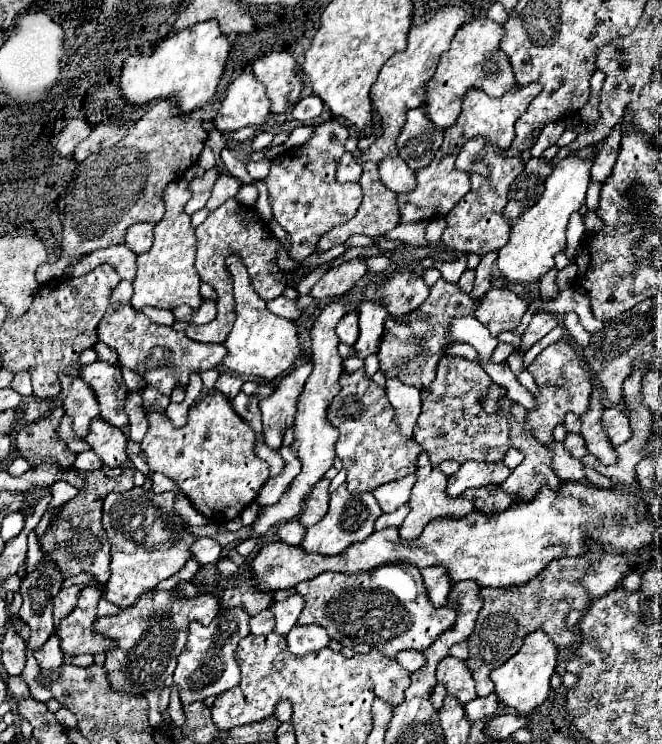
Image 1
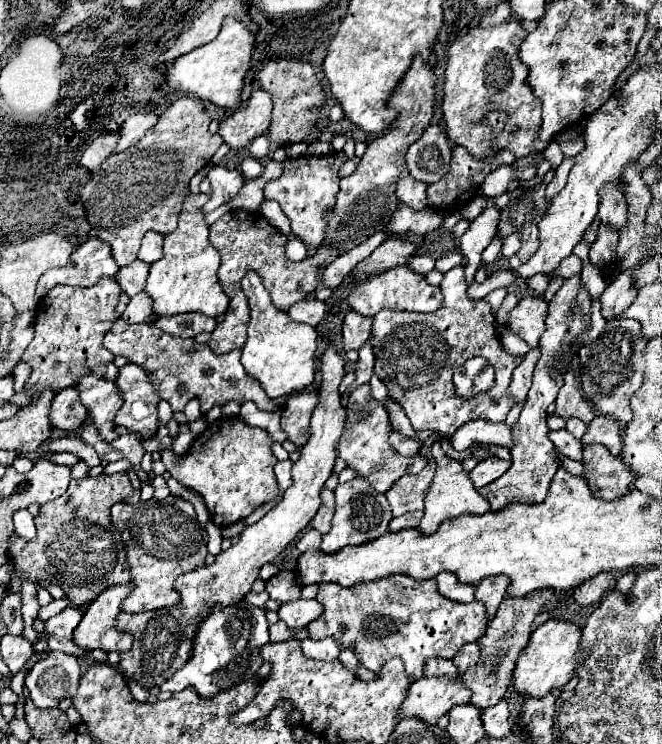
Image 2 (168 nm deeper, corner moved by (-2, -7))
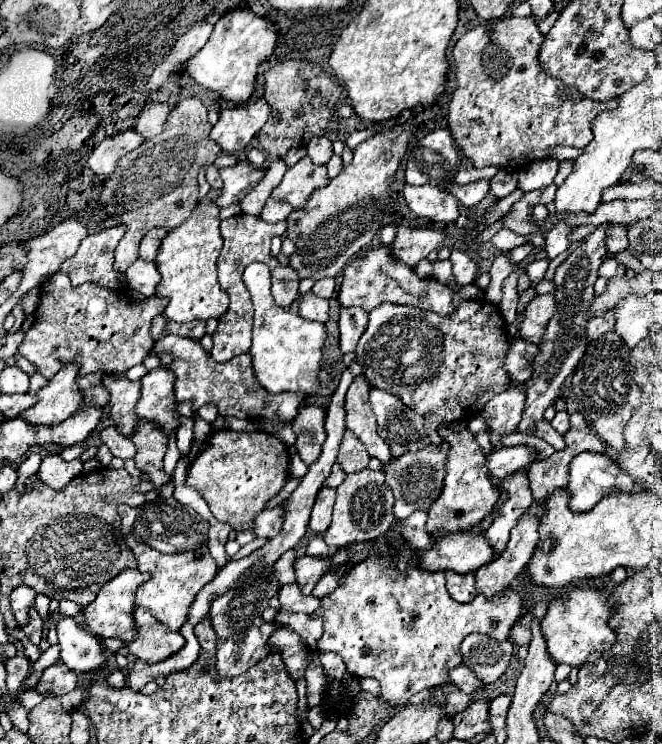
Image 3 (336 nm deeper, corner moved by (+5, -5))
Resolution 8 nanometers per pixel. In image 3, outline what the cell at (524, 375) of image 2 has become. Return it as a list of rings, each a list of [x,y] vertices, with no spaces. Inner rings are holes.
[[[518,387],[506,389],[504,393],[492,397],[490,403],[486,403],[486,409],[482,411],[488,429],[496,431],[500,437],[516,433],[518,421],[522,419],[524,411],[524,399],[526,397]]]

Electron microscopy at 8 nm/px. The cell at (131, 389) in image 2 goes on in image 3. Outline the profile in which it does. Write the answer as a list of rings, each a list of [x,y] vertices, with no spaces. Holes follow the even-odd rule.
[[[152,369],[142,379],[142,399],[136,405],[136,415],[146,421],[160,423],[164,433],[171,434],[178,429],[178,403],[174,401],[174,373],[168,369]]]

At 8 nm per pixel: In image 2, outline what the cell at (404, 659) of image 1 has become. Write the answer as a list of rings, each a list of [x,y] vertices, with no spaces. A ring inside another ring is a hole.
[[[427,659],[423,667],[423,677],[441,677],[441,675],[453,675],[459,677],[455,665],[447,659]]]

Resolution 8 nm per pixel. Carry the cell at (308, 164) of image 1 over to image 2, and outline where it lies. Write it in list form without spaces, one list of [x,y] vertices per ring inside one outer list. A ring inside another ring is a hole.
[[[335,151],[331,155],[315,157],[303,155],[297,159],[283,161],[283,173],[277,179],[271,179],[265,185],[265,199],[273,199],[281,205],[283,213],[291,221],[291,233],[299,237],[307,249],[317,249],[325,239],[327,231],[327,217],[325,213],[333,211],[333,203],[339,191],[339,169],[345,163],[345,153]]]

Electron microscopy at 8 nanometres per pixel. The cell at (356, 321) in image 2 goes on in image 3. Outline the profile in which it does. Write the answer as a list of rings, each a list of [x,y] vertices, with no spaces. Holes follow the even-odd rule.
[[[342,307],[340,313],[340,349],[342,353],[356,351],[358,339],[362,337],[368,323],[368,313],[358,307]]]

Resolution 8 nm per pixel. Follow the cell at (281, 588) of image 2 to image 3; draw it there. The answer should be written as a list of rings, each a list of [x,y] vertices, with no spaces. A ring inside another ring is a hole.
[[[300,557],[296,559],[296,583],[300,585],[302,593],[310,595],[318,579],[330,571],[330,559],[328,557]]]

